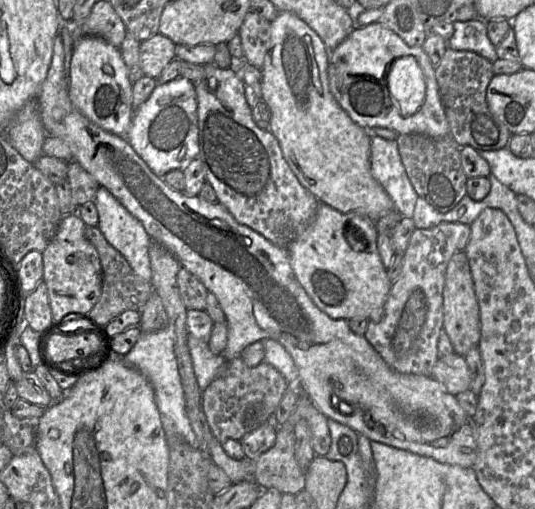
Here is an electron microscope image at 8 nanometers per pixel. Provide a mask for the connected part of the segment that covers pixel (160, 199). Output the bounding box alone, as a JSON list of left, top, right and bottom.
[37,34,478,467]

